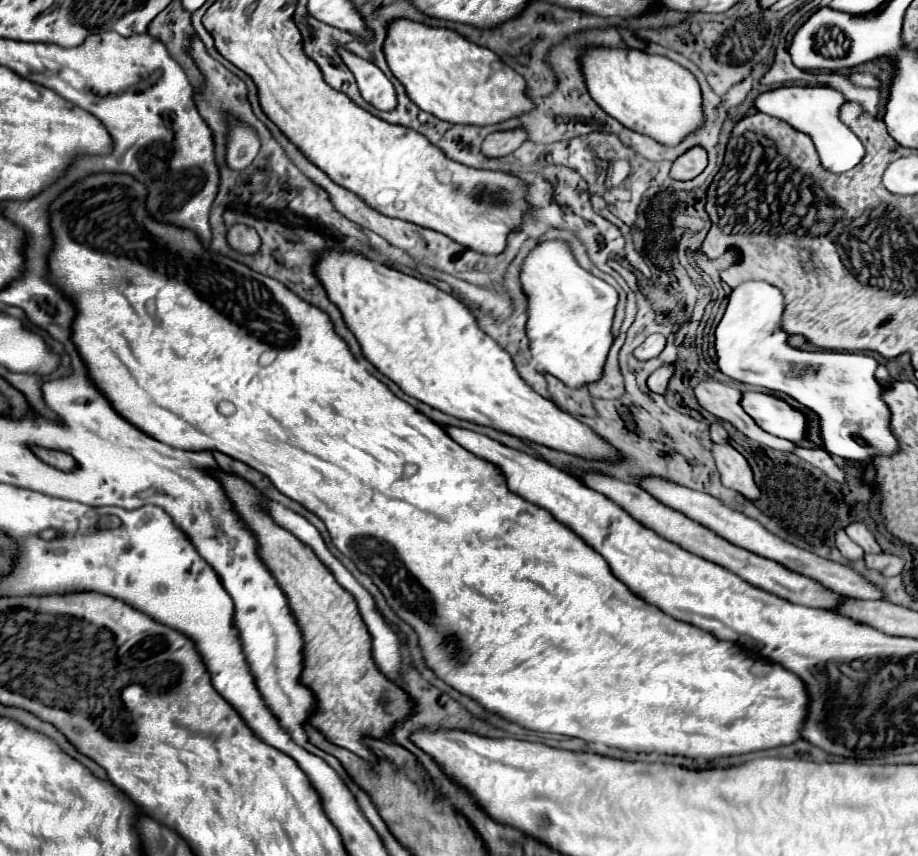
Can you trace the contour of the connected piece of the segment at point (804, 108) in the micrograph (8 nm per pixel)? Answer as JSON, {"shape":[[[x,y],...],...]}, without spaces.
{"shape":[[[781,87],[775,91],[761,93],[755,101],[755,107],[761,113],[793,123],[795,129],[809,133],[813,137],[813,143],[821,157],[823,167],[831,173],[843,173],[853,169],[863,155],[863,147],[855,139],[855,135],[849,133],[849,129],[841,121],[835,121],[837,111],[843,103],[845,103],[843,95],[839,95],[835,89],[829,89],[829,87]]]}

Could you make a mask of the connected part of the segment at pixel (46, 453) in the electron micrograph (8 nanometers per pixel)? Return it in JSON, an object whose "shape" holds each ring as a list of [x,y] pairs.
{"shape":[[[31,447],[31,451],[47,465],[59,469],[59,471],[71,471],[75,467],[75,459],[65,451],[53,451],[45,447]]]}

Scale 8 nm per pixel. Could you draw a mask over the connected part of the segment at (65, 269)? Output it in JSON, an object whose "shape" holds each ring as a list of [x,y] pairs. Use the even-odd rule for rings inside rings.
{"shape":[[[101,173],[101,175],[93,175],[93,177],[87,177],[87,179],[85,179],[85,181],[83,181],[83,183],[79,183],[79,185],[75,185],[75,187],[73,187],[73,189],[69,189],[69,191],[67,191],[67,193],[65,193],[65,195],[61,195],[61,197],[59,197],[59,199],[57,199],[57,201],[55,201],[55,203],[53,203],[53,207],[51,207],[51,227],[53,227],[53,229],[55,229],[55,247],[53,247],[53,253],[51,253],[51,255],[49,255],[49,267],[51,267],[51,281],[53,281],[53,283],[59,283],[59,287],[65,287],[65,291],[67,291],[67,295],[69,295],[69,297],[71,297],[71,299],[73,299],[73,301],[75,301],[75,307],[77,307],[77,317],[75,317],[75,321],[73,321],[73,343],[75,343],[75,347],[77,347],[77,351],[79,351],[79,355],[81,355],[81,357],[83,357],[83,361],[85,361],[85,365],[87,365],[87,367],[89,367],[89,371],[91,371],[91,379],[95,379],[95,383],[99,383],[99,387],[103,387],[103,391],[107,391],[107,399],[111,399],[111,401],[113,401],[113,403],[115,403],[115,409],[117,409],[117,411],[119,411],[119,413],[121,413],[121,415],[127,415],[127,421],[131,421],[131,423],[135,423],[135,425],[137,425],[137,427],[141,427],[141,429],[143,429],[143,431],[147,431],[147,433],[149,433],[149,435],[151,435],[151,437],[155,437],[155,439],[159,439],[159,441],[163,441],[163,443],[167,443],[167,445],[173,445],[173,447],[179,447],[179,449],[189,449],[189,451],[191,451],[191,449],[193,449],[193,451],[221,451],[221,453],[225,453],[225,455],[229,455],[229,457],[233,457],[233,459],[237,459],[237,461],[243,461],[243,463],[247,463],[247,465],[249,465],[249,467],[253,467],[253,469],[257,469],[257,471],[259,471],[259,473],[263,473],[263,475],[265,475],[265,477],[269,477],[269,481],[271,481],[271,483],[273,483],[273,485],[275,485],[275,487],[277,487],[277,489],[279,489],[279,491],[281,491],[281,493],[283,493],[283,495],[287,495],[287,497],[291,497],[291,499],[293,499],[293,501],[297,501],[297,503],[301,503],[301,505],[303,505],[303,507],[307,507],[307,509],[309,509],[309,511],[311,511],[311,513],[315,513],[315,515],[317,515],[317,517],[319,517],[319,519],[321,519],[321,521],[323,521],[323,523],[325,523],[325,525],[327,525],[327,531],[329,531],[329,535],[331,535],[331,539],[333,539],[333,545],[335,545],[335,547],[337,547],[337,549],[339,549],[339,551],[341,551],[341,553],[343,553],[343,555],[345,555],[345,557],[349,557],[349,559],[351,559],[351,561],[353,561],[353,563],[355,563],[355,565],[357,565],[357,567],[359,567],[359,571],[363,571],[363,573],[365,573],[365,575],[369,575],[369,577],[371,577],[371,581],[373,581],[373,583],[375,583],[375,585],[377,585],[377,587],[379,587],[379,591],[381,591],[381,593],[383,593],[383,595],[385,595],[385,599],[387,599],[387,603],[389,603],[389,607],[391,607],[391,609],[393,609],[393,611],[395,611],[395,615],[397,615],[397,617],[399,617],[399,619],[403,619],[403,621],[405,621],[405,623],[407,623],[407,625],[411,625],[411,627],[413,627],[413,631],[415,631],[415,633],[417,633],[417,639],[419,639],[419,649],[421,649],[421,653],[423,653],[423,659],[425,659],[425,665],[427,665],[427,667],[429,667],[429,669],[431,669],[431,671],[433,671],[433,673],[435,673],[435,675],[437,675],[437,677],[439,677],[439,679],[441,679],[441,681],[443,681],[443,683],[447,683],[447,685],[451,685],[451,687],[453,687],[453,689],[455,689],[455,691],[459,691],[459,693],[463,693],[463,695],[467,695],[467,697],[471,697],[471,699],[473,699],[473,701],[477,701],[477,703],[479,703],[479,705],[481,705],[481,707],[483,707],[483,709],[485,709],[485,711],[489,711],[489,713],[495,713],[495,715],[499,715],[499,717],[503,717],[503,719],[505,719],[505,721],[509,721],[509,723],[515,723],[515,725],[521,725],[521,727],[525,727],[525,729],[531,729],[531,731],[537,731],[537,733],[553,733],[553,735],[567,735],[567,737],[577,737],[577,739],[581,739],[581,741],[585,741],[585,743],[589,743],[589,745],[607,745],[607,747],[613,747],[613,749],[619,749],[619,751],[627,751],[627,753],[655,753],[655,755],[681,755],[681,757],[689,757],[689,759],[705,759],[705,761],[711,761],[711,759],[717,759],[717,757],[731,757],[731,755],[745,755],[745,753],[751,753],[751,751],[763,751],[763,749],[775,749],[775,747],[781,747],[781,745],[793,745],[793,743],[795,743],[795,741],[797,741],[797,739],[799,739],[799,737],[801,737],[801,727],[803,727],[803,721],[805,721],[805,713],[807,713],[807,701],[809,701],[809,699],[807,699],[807,691],[805,691],[805,685],[803,685],[803,681],[801,681],[801,679],[799,679],[799,677],[797,677],[797,675],[795,675],[795,673],[791,673],[791,671],[787,671],[787,669],[783,669],[783,667],[779,667],[779,665],[775,665],[775,667],[773,667],[773,669],[771,669],[771,671],[769,671],[769,673],[765,673],[765,675],[755,675],[755,673],[753,673],[753,671],[751,671],[751,657],[747,657],[747,655],[745,655],[745,653],[733,653],[733,647],[735,647],[735,645],[733,645],[733,643],[727,643],[727,641],[719,641],[719,639],[717,639],[717,637],[715,637],[715,635],[713,635],[713,633],[707,633],[707,631],[703,631],[703,629],[699,629],[699,627],[695,627],[695,625],[691,625],[691,623],[683,623],[683,621],[677,621],[677,619],[673,619],[673,617],[671,617],[671,615],[667,615],[667,613],[663,613],[663,611],[659,611],[659,607],[653,607],[653,605],[649,605],[649,603],[647,603],[647,601],[643,601],[643,599],[641,599],[641,597],[639,597],[639,595],[635,595],[635,593],[633,593],[633,591],[631,591],[631,589],[629,589],[629,587],[627,587],[627,585],[625,585],[625,583],[621,583],[621,581],[619,581],[619,579],[617,579],[617,577],[615,577],[615,575],[613,575],[613,573],[611,573],[611,569],[609,569],[609,563],[607,563],[607,561],[605,561],[605,559],[603,559],[603,557],[601,557],[601,555],[599,555],[599,553],[597,553],[597,551],[595,551],[595,549],[591,549],[591,547],[589,547],[589,545],[587,545],[587,543],[585,543],[585,541],[583,541],[583,539],[581,539],[581,537],[579,537],[579,535],[577,535],[577,533],[575,533],[575,531],[571,531],[571,529],[569,529],[569,527],[567,527],[567,525],[563,525],[563,523],[559,523],[559,521],[557,521],[557,519],[555,519],[555,517],[553,517],[553,515],[551,515],[551,513],[549,513],[549,511],[547,511],[547,509],[543,509],[543,507],[537,507],[537,505],[533,505],[533,503],[529,503],[529,501],[525,501],[525,499],[523,499],[523,497],[519,497],[519,495],[517,495],[517,493],[513,493],[513,491],[511,491],[511,489],[509,489],[509,487],[507,487],[507,481],[505,481],[505,477],[503,477],[503,473],[501,473],[501,469],[499,469],[499,467],[495,467],[495,465],[493,465],[493,463],[487,463],[487,461],[485,461],[485,459],[479,459],[479,457],[475,457],[475,455],[473,455],[473,453],[469,453],[469,451],[467,451],[467,449],[465,449],[465,447],[461,447],[461,445],[459,445],[459,443],[455,443],[455,441],[453,441],[453,439],[451,439],[451,437],[449,437],[449,435],[447,435],[447,433],[445,433],[445,429],[443,429],[443,427],[439,427],[439,425],[435,425],[435,423],[433,423],[433,421],[429,421],[429,419],[427,419],[427,417],[425,417],[425,415],[423,415],[423,413],[419,413],[419,411],[417,411],[417,409],[415,409],[415,407],[413,407],[413,405],[409,405],[409,403],[405,403],[405,401],[403,401],[403,399],[399,399],[399,397],[395,397],[395,395],[393,395],[393,393],[391,393],[391,389],[389,389],[389,387],[387,387],[387,385],[385,385],[385,383],[381,383],[381,381],[379,381],[379,379],[375,379],[375,377],[373,377],[373,375],[371,375],[371,373],[369,373],[369,371],[365,371],[365,369],[363,369],[363,367],[361,367],[361,365],[359,365],[359,363],[357,363],[357,361],[355,361],[355,357],[353,357],[353,355],[351,355],[351,351],[349,351],[349,347],[347,347],[347,343],[343,343],[343,339],[339,339],[339,337],[337,337],[337,335],[335,335],[335,331],[333,331],[333,323],[331,323],[331,319],[329,319],[329,317],[327,317],[327,313],[323,313],[323,311],[319,311],[319,309],[317,309],[317,307],[311,307],[311,305],[309,305],[309,303],[305,303],[305,301],[303,301],[303,299],[299,299],[299,297],[297,297],[297,295],[295,295],[295,293],[291,293],[291,291],[289,291],[289,289],[287,289],[287,287],[285,287],[285,285],[281,285],[281,283],[279,283],[279,281],[277,281],[277,279],[271,279],[271,277],[265,277],[265,275],[259,275],[259,273],[255,273],[255,271],[251,271],[251,269],[249,269],[249,267],[245,267],[245,265],[241,265],[241,263],[237,263],[237,261],[233,261],[233,259],[229,259],[229,257],[221,257],[221,255],[211,255],[211,251],[209,251],[209,249],[201,249],[201,247],[199,247],[199,243],[195,243],[195,239],[191,239],[191,235],[183,235],[183,231],[175,231],[175,227],[167,227],[167,225],[161,225],[161,223],[155,223],[155,219],[151,219],[151,217],[149,217],[149,215],[147,215],[147,213],[145,213],[145,193],[147,193],[147,187],[143,187],[143,183],[139,183],[139,181],[135,181],[135,179],[131,179],[131,177],[129,177],[129,175],[111,175],[111,173]],[[227,302],[231,302],[231,313],[230,313],[230,311],[227,311],[227,313],[221,313],[221,312],[222,312],[222,311],[223,311],[223,310],[224,310],[224,307],[227,307]]]}

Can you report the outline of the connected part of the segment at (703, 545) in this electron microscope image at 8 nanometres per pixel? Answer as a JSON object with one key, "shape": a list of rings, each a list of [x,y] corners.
{"shape":[[[585,475],[585,485],[595,489],[595,491],[599,491],[599,493],[603,493],[611,501],[615,501],[633,519],[637,519],[645,527],[653,529],[661,537],[665,537],[669,541],[675,541],[683,549],[687,549],[691,553],[699,553],[701,557],[711,559],[711,561],[727,567],[729,571],[735,571],[735,575],[739,575],[741,579],[745,579],[747,583],[751,583],[751,585],[755,585],[755,587],[759,587],[763,591],[779,595],[779,597],[783,597],[783,599],[787,599],[791,603],[797,603],[797,605],[807,605],[807,607],[817,607],[817,609],[827,609],[827,611],[837,609],[845,599],[845,595],[823,587],[819,581],[815,581],[811,577],[795,573],[795,571],[791,571],[791,569],[787,569],[787,567],[783,567],[783,565],[779,565],[779,563],[775,563],[771,559],[759,557],[759,555],[755,555],[755,553],[751,553],[747,549],[741,549],[741,547],[729,543],[727,539],[719,537],[715,531],[711,531],[711,529],[707,529],[707,527],[703,527],[699,523],[693,523],[693,519],[687,519],[683,513],[659,503],[653,495],[649,495],[641,487],[635,487],[635,485],[629,485],[629,483],[611,479],[611,477],[603,477],[603,475]]]}

